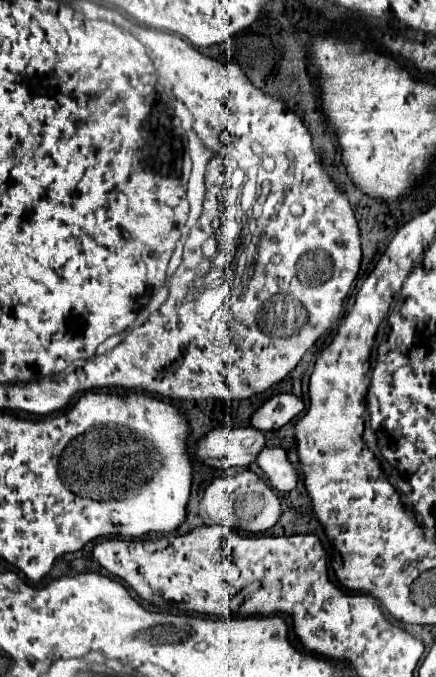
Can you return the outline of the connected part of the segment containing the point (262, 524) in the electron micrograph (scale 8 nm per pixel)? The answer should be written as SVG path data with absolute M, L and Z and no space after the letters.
M246 470L238 476L216 478L204 490L204 498L200 500L200 512L206 516L208 524L222 524L248 534L264 534L282 516L282 506L278 492L274 492L274 488L270 488L258 474Z

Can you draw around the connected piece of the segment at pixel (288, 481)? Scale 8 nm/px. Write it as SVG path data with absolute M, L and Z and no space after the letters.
M264 448L258 456L258 466L270 478L270 484L280 492L292 492L298 486L298 472L288 460L284 448Z

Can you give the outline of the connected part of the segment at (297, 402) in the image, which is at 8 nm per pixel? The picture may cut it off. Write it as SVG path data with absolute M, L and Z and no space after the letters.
M276 394L272 396L256 414L252 416L252 426L268 432L278 430L296 418L304 410L304 402L294 394Z

